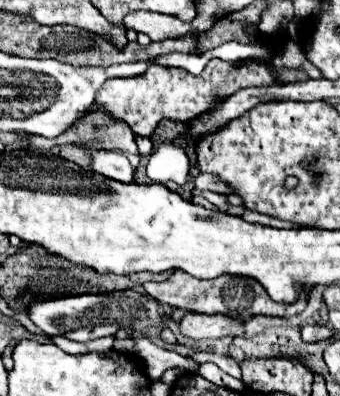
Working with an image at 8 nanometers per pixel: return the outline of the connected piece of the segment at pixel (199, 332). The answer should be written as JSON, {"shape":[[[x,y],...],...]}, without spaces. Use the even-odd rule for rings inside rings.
{"shape":[[[186,313],[180,321],[180,331],[184,337],[190,339],[220,339],[220,337],[242,337],[244,323],[232,319],[228,315],[200,315],[200,313]]]}

